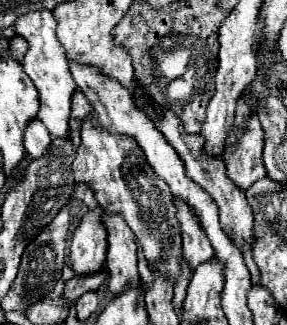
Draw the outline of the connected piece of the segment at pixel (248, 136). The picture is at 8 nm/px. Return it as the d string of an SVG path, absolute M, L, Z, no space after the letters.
M251 117L251 125L243 129L243 135L233 135L235 125L231 125L227 135L227 149L223 151L223 161L227 167L227 177L239 187L247 189L255 181L263 179L265 165L261 161L263 153L263 127L259 123L259 117Z

